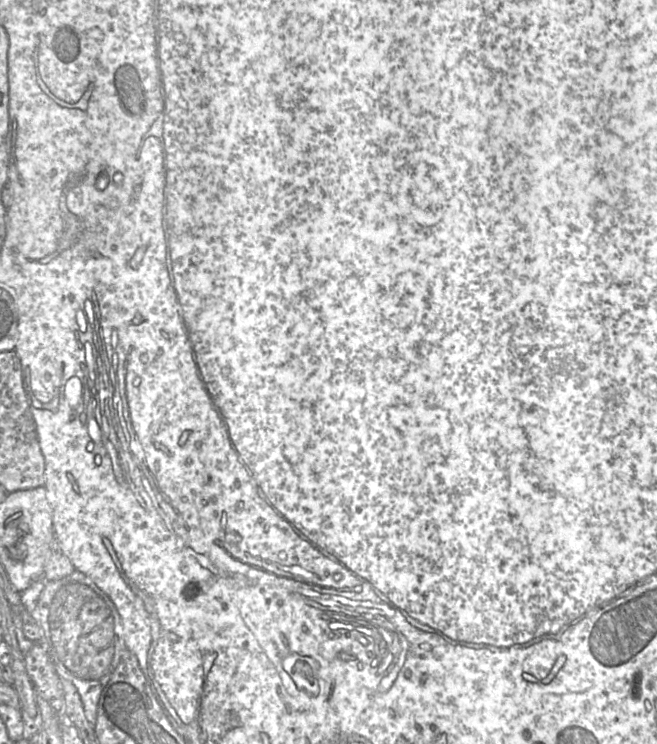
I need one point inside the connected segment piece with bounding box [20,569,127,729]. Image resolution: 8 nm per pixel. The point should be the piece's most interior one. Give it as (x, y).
(82, 633)

